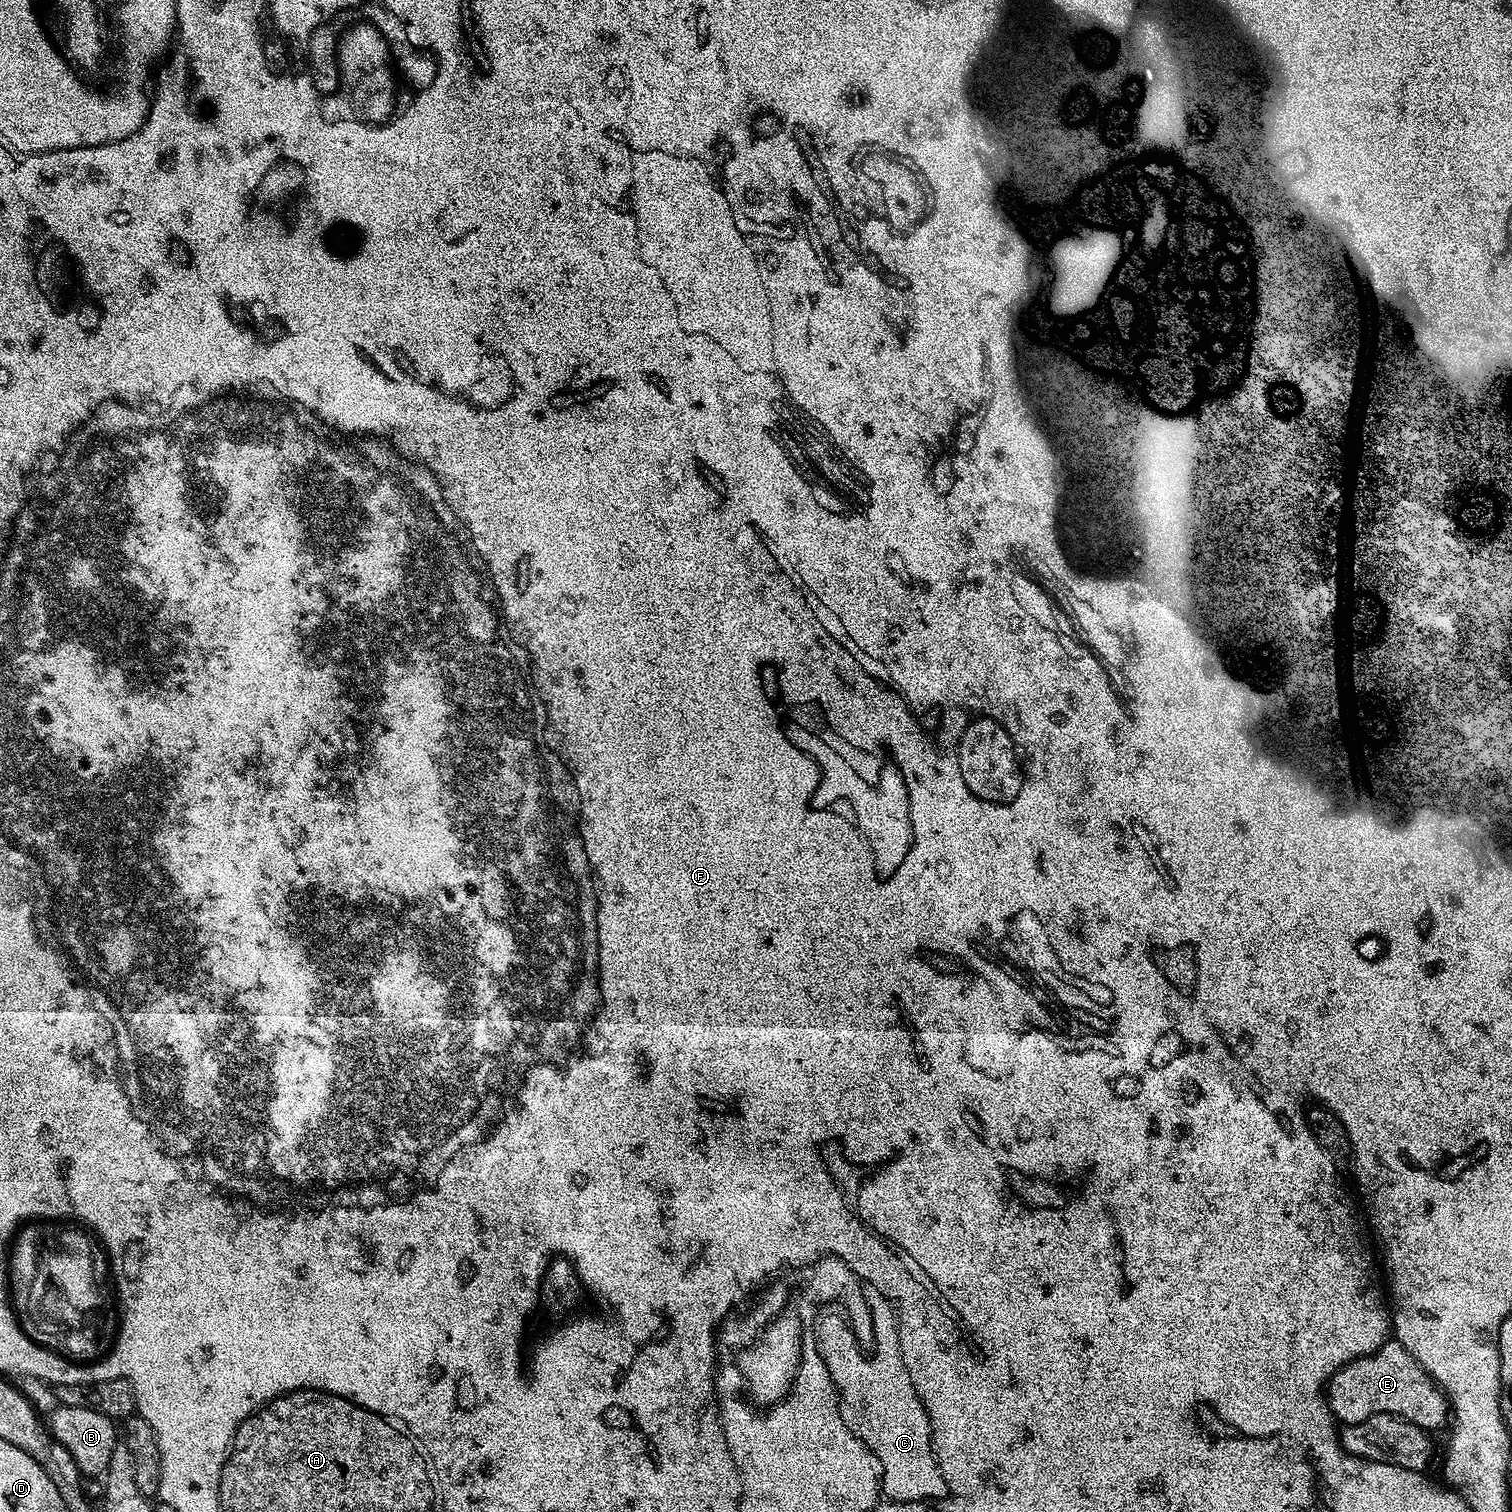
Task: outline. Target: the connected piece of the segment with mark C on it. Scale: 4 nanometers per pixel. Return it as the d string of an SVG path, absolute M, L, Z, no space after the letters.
M868 1292L870 1298L870 1306L874 1312L874 1324L876 1324L876 1336L878 1336L878 1356L872 1362L854 1362L854 1356L850 1356L848 1360L836 1360L836 1358L844 1358L844 1356L832 1356L834 1360L830 1360L832 1372L838 1380L838 1384L842 1386L842 1394L844 1394L844 1416L846 1420L862 1434L862 1438L866 1438L866 1442L878 1452L878 1456L884 1462L886 1468L886 1488L890 1494L900 1496L900 1498L912 1498L912 1496L922 1496L922 1494L940 1494L942 1492L942 1482L938 1478L938 1472L934 1470L932 1460L928 1458L928 1428L926 1428L926 1420L924 1414L918 1406L914 1388L910 1384L910 1376L902 1364L902 1354L900 1354L900 1346L894 1344L892 1338L892 1346L888 1344L886 1332L878 1332L878 1330L888 1330L894 1312L890 1302L886 1300L884 1292Z

